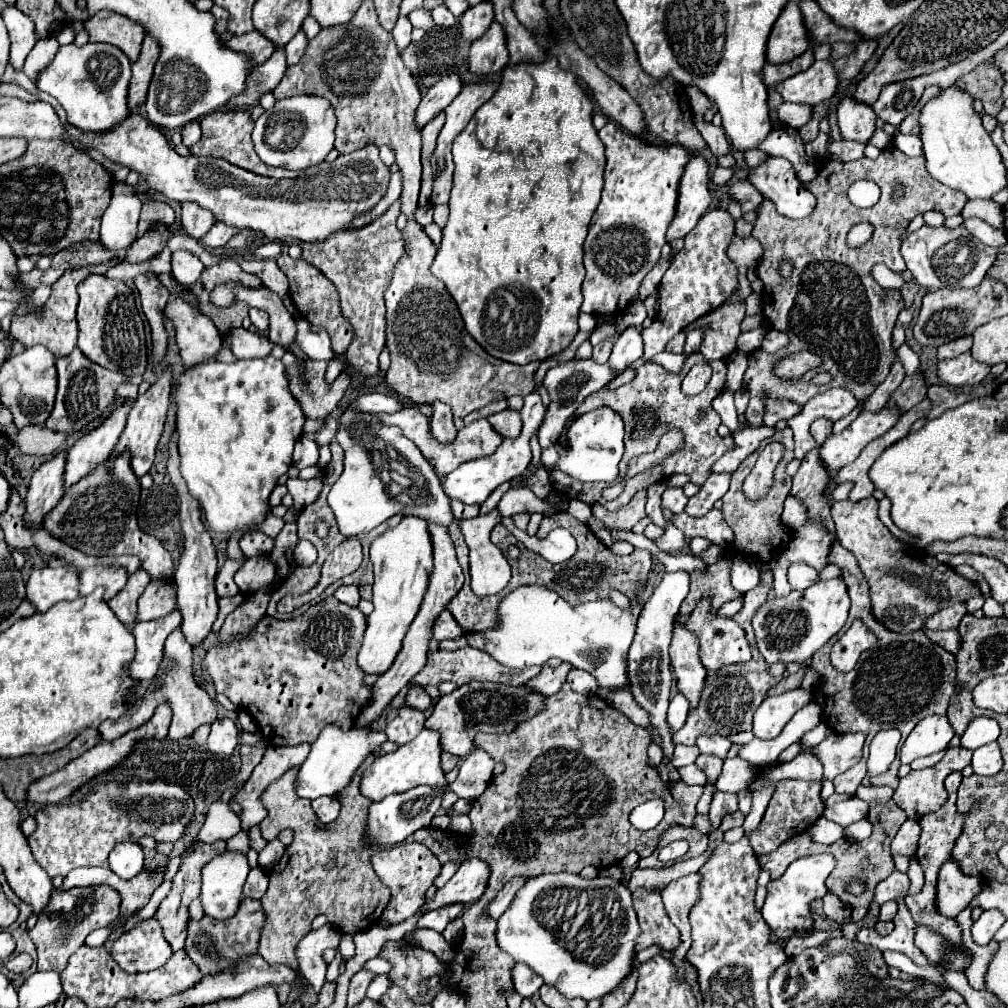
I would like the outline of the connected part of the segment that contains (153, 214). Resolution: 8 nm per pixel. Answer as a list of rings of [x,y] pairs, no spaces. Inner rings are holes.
[[[146,200],[144,206],[142,206],[142,214],[140,214],[140,222],[138,222],[138,236],[142,236],[150,222],[154,220],[166,220],[168,224],[174,224],[174,210],[166,204],[166,202],[160,202],[160,200]]]

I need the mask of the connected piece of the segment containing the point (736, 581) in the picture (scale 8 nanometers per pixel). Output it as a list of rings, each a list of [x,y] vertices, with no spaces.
[[[736,558],[732,566],[732,586],[740,592],[748,592],[756,586],[758,580],[758,562],[754,558]]]

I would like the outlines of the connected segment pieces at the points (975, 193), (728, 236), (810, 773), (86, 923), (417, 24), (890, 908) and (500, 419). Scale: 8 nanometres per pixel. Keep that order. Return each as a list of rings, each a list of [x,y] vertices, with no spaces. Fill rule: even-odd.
[[[952,86],[944,88],[938,98],[922,108],[920,126],[926,168],[938,182],[964,192],[966,198],[986,200],[1006,188],[1006,166],[990,134],[982,128],[980,114],[972,110],[972,98],[966,92]]]
[[[714,208],[702,216],[696,228],[686,234],[684,248],[674,256],[670,268],[666,270],[658,294],[660,294],[660,308],[656,318],[648,328],[644,328],[644,360],[650,362],[658,352],[662,352],[668,340],[678,334],[678,330],[692,324],[696,318],[708,314],[710,310],[722,306],[726,298],[738,288],[738,266],[728,258],[728,246],[734,236],[734,218],[722,210]]]
[[[802,746],[802,754],[786,764],[776,764],[768,770],[770,780],[784,780],[784,778],[800,778],[800,780],[822,780],[822,764],[814,754],[810,754],[808,746]]]
[[[88,886],[54,892],[48,908],[40,914],[36,926],[30,930],[30,938],[36,946],[37,970],[62,972],[68,958],[84,944],[86,936],[102,926],[112,924],[120,914],[120,894],[110,886]]]
[[[416,8],[416,10],[412,10],[412,12],[408,14],[408,20],[412,22],[412,26],[414,26],[414,28],[430,30],[430,28],[434,26],[434,20],[432,20],[430,12],[428,12],[428,10],[424,10],[424,8]]]
[[[894,900],[888,903],[884,903],[880,907],[878,920],[885,922],[892,921],[897,913],[897,910],[898,910],[898,904]]]
[[[506,408],[498,414],[492,414],[488,418],[488,422],[492,424],[492,428],[496,432],[500,432],[504,438],[516,438],[522,430],[522,420],[520,420],[520,412],[518,410],[512,410],[512,408]]]

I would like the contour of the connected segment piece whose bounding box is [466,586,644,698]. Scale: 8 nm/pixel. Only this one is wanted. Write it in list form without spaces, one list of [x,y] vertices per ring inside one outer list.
[[[522,586],[500,602],[500,624],[496,628],[472,632],[466,638],[472,648],[480,648],[504,666],[516,670],[534,664],[542,666],[548,658],[556,656],[574,668],[590,672],[598,680],[596,694],[608,698],[608,694],[616,690],[630,690],[630,682],[626,682],[626,654],[634,640],[636,620],[644,602],[632,600],[630,604],[632,610],[620,610],[610,600],[586,602],[574,608],[548,588]]]

